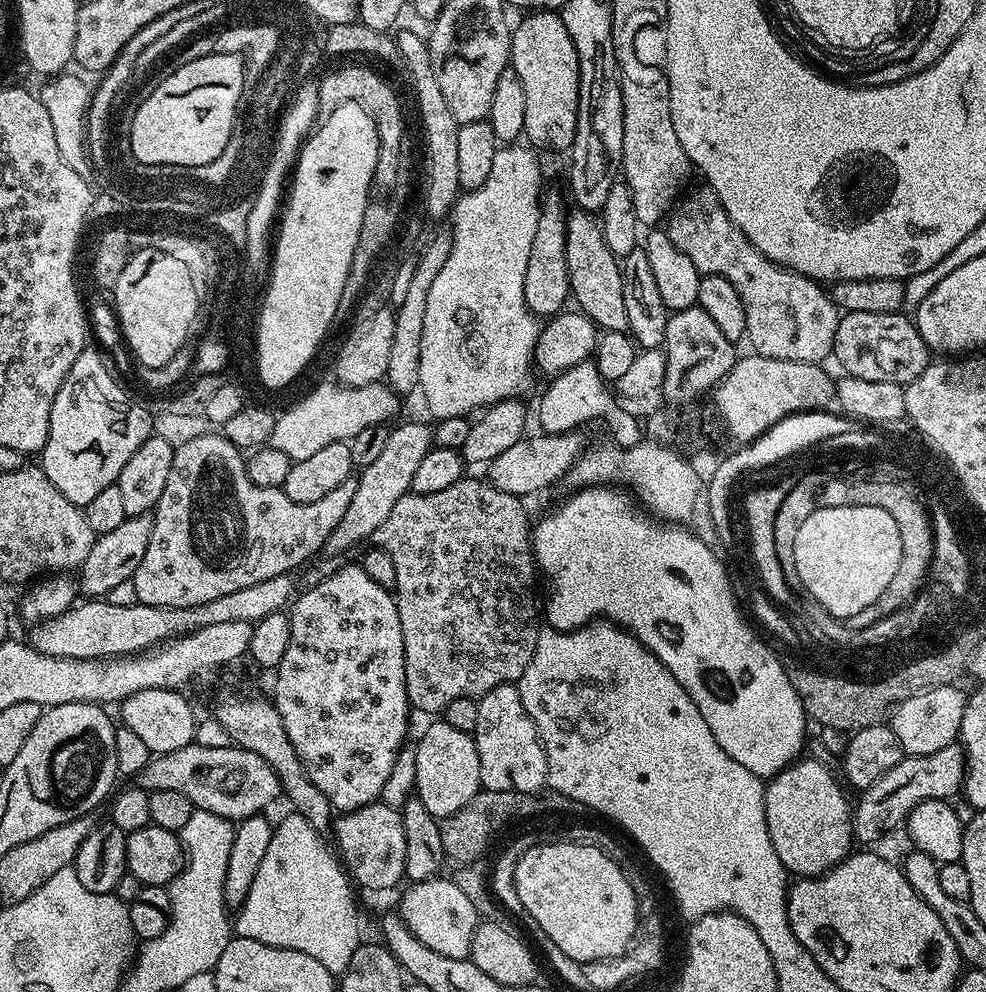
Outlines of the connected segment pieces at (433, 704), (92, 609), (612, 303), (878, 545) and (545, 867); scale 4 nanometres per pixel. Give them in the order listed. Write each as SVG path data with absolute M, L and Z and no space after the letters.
M461 478L458 482L454 482L454 486L446 486L446 490L438 490L438 494L418 494L417 492L409 492L407 496L398 498L394 510L390 510L390 515L386 518L386 522L382 522L382 526L378 526L378 530L374 530L370 537L371 543L375 547L386 550L386 554L390 556L390 562L394 562L394 574L396 575L396 587L394 595L396 597L396 609L398 610L398 618L402 622L402 642L404 643L404 665L406 666L406 690L408 691L408 702L413 709L416 708L420 712L436 712L436 714L443 713L444 708L449 706L450 702L456 698L463 696L470 696L479 698L484 696L490 690L494 690L503 684L516 684L522 678L522 674L526 670L526 666L530 666L530 658L534 658L534 650L538 642L538 634L540 628L536 624L536 612L538 616L538 604L536 608L536 576L538 580L538 569L536 566L536 556L532 553L532 530L533 525L528 524L528 512L524 509L525 501L519 496L511 496L502 490L498 490L487 479L468 480L469 478Z
M283 572L274 578L266 578L266 582L234 590L234 594L222 594L222 598L214 598L214 602L181 608L150 606L139 602L130 606L114 606L107 598L88 598L83 601L85 604L77 603L60 616L41 619L33 627L37 628L32 632L30 643L42 654L71 660L106 660L142 654L168 639L214 626L218 622L252 624L266 618L266 614L285 611L297 591L292 578L289 573Z
M579 210L573 211L571 215L567 217L567 228L565 230L566 236L566 266L568 267L568 276L569 276L569 286L570 286L570 296L574 301L576 299L575 307L579 309L579 311L583 312L584 315L589 316L592 321L596 323L597 329L606 331L606 332L628 332L628 320L627 320L627 312L626 312L626 298L622 298L622 282L624 281L624 274L622 271L621 261L615 256L610 250L610 246L606 246L606 238L602 234L602 230L600 229L600 225L598 223L597 217L593 215L591 212L581 212Z
M841 506L838 509L817 507L816 512L808 512L804 517L798 538L794 538L794 566L798 570L798 578L802 588L809 592L811 599L816 601L832 616L845 618L869 606L889 585L891 578L897 573L898 562L902 562L902 538L898 538L898 526L894 526L894 518L886 514L886 510L878 510L878 506Z
M560 838L557 844L538 842L530 850L522 853L512 881L526 914L530 914L534 922L538 922L546 938L550 938L550 942L554 942L554 946L558 946L562 954L570 954L573 962L609 960L628 951L636 935L635 892L631 889L630 882L623 877L618 864L602 850L590 845L575 845L565 838Z

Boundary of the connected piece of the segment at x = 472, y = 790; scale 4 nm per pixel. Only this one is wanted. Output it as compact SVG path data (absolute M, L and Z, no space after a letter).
M443 718L437 719L437 724L432 724L420 736L420 741L414 744L416 750L416 787L414 789L415 799L422 802L422 806L426 806L426 810L430 810L430 814L437 818L452 816L458 810L462 810L462 806L466 806L466 802L470 802L470 798L474 798L474 794L482 791L480 783L480 763L478 762L478 750L476 749L475 739L469 733L463 732L455 726L450 726Z

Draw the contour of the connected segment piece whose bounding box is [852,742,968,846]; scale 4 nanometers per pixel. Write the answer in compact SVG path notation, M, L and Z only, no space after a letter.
M953 742L934 750L934 754L905 755L894 770L886 770L874 786L863 789L860 801L855 801L852 818L852 834L861 845L875 845L884 832L899 828L907 821L909 814L919 803L927 800L951 801L952 795L959 793L964 786L964 774L968 767L968 758L964 755L964 746Z

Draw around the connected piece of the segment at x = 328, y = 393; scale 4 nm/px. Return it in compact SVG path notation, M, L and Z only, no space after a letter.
M339 382L331 383L318 385L309 396L302 397L297 404L290 405L284 413L281 411L277 415L274 422L274 434L270 441L271 448L282 450L282 454L286 454L293 462L302 458L311 458L315 452L322 450L322 446L330 446L330 442L349 442L371 424L383 425L400 408L397 394L389 388L387 383L377 382L357 388L347 387Z

